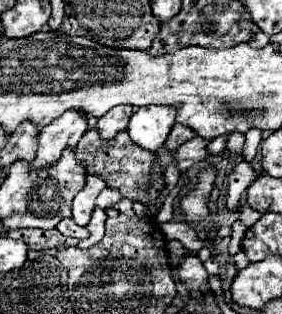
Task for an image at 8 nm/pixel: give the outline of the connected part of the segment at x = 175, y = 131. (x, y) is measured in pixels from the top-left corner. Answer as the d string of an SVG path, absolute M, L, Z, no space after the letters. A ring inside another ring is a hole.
M177 123L177 125L171 129L171 133L169 133L167 141L165 141L165 147L167 147L169 151L177 151L179 145L187 143L187 141L193 139L193 137L195 137L195 131L193 131L193 129L189 129L189 127Z

